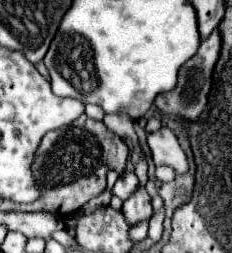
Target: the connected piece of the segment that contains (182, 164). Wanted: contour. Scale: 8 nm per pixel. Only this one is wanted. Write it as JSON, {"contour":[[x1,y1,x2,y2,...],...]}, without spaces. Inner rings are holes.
{"contour":[[167,126,149,134,147,142,149,142,155,166,161,166,161,164,171,166,175,170,175,174,185,174,189,170,187,156,183,152,183,148,179,146,177,136]]}

